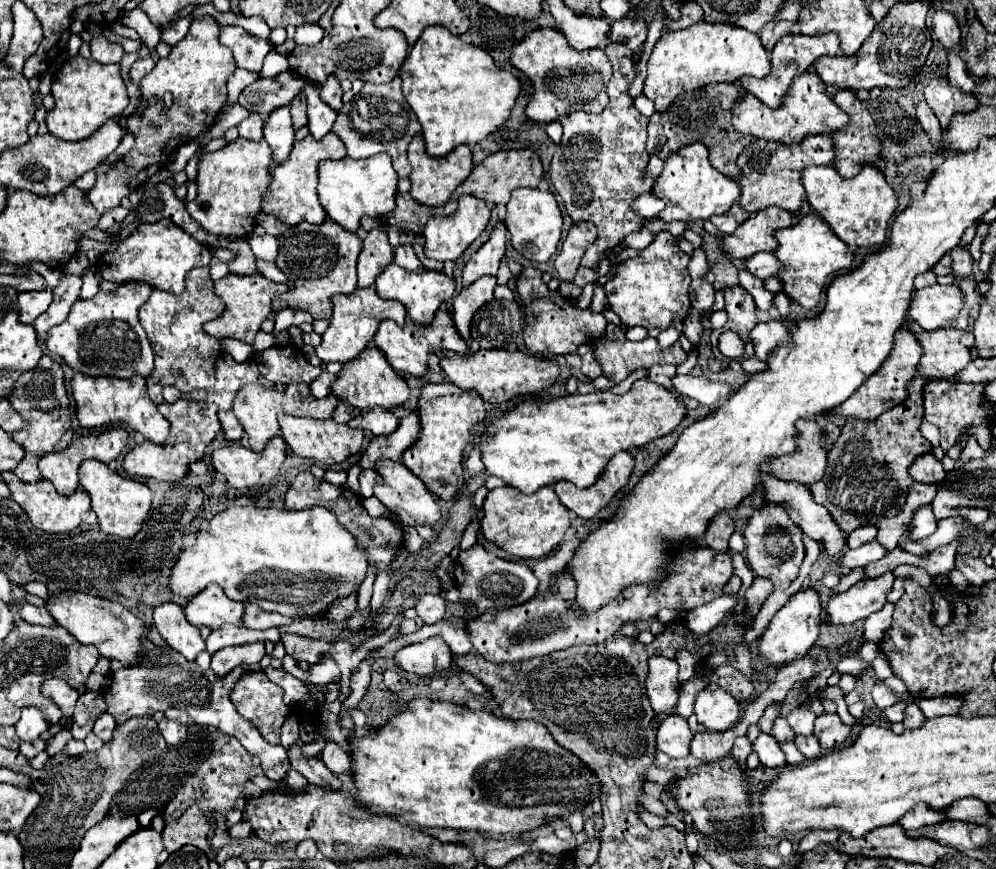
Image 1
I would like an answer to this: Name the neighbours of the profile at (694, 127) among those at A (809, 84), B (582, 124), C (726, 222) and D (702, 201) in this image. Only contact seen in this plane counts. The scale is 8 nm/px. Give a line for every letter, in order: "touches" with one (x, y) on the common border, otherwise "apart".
A: touches (731, 119)
B: touches (646, 137)
C: apart
D: touches (708, 158)

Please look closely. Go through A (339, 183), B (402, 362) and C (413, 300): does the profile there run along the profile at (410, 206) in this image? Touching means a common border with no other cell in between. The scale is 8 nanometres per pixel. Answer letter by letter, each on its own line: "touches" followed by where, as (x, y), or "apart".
A: touches (393, 210)
B: apart
C: apart

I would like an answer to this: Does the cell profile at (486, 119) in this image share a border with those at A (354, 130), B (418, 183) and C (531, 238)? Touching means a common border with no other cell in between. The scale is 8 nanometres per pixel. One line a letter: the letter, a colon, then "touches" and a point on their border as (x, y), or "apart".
A: touches (409, 104)
B: touches (442, 155)
C: apart

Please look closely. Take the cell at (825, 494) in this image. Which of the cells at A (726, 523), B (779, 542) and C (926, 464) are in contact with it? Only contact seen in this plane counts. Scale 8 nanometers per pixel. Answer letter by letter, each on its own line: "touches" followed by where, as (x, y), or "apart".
A: apart
B: apart
C: touches (913, 462)

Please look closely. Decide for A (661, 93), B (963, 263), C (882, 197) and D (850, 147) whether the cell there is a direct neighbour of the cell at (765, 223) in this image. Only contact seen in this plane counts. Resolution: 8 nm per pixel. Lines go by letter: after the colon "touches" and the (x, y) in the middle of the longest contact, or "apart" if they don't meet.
A: apart
B: apart
C: apart
D: apart

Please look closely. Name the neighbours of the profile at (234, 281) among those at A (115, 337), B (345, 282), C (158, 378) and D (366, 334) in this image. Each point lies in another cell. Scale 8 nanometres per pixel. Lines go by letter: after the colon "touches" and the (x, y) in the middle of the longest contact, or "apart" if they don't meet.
A: apart
B: touches (276, 297)
C: touches (221, 299)
D: apart

